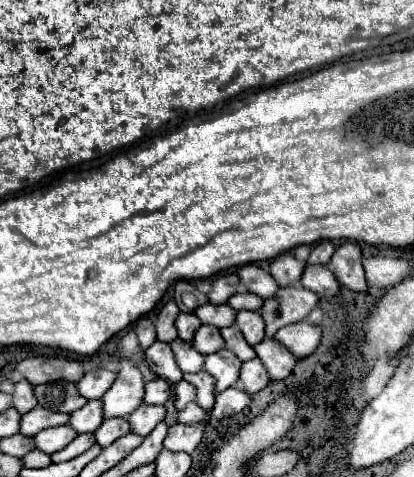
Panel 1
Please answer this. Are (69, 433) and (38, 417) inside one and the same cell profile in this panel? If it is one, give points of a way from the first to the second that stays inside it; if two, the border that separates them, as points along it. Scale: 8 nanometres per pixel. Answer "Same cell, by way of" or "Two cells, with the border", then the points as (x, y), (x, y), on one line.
Two cells, with the border (34, 437), (41, 430), (50, 427), (57, 427), (60, 425), (69, 424)

